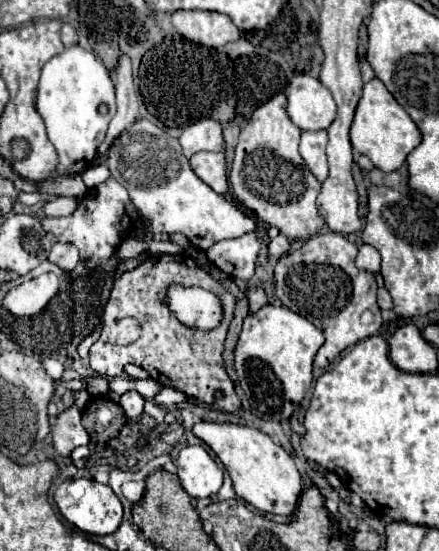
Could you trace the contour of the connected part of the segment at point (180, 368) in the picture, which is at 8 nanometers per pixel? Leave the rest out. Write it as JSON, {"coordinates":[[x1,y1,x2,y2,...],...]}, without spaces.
{"coordinates":[[155,254,145,262,141,262,135,270,123,272,115,280,103,316,105,322,121,320,125,316,139,320,141,336,127,346,117,346,97,340,91,346,91,368,105,378,113,378,123,372,123,366,127,362,131,362,141,366,161,386,181,390,187,396,193,396,205,404,221,406,221,410,225,412,239,412,241,400,235,394,233,380,227,376,223,368,223,356,221,356,229,322,225,320,213,330,195,330,177,322,173,312,169,312,169,306,163,304,163,300,159,300,161,296,165,296,171,284,205,288,215,296,219,296,223,306,235,306,235,296,229,294,219,280,213,280,207,272,203,272,187,254,175,254,175,256]]}

